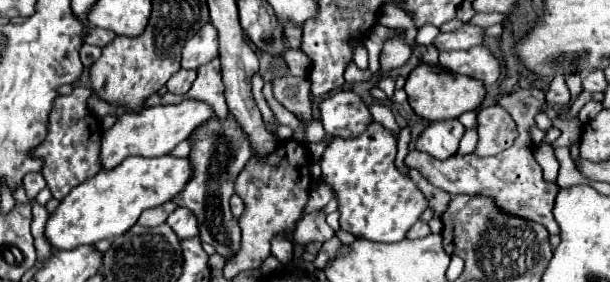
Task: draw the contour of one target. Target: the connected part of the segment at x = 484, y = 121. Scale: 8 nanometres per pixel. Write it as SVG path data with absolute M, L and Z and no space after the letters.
M485 107L479 111L479 143L475 149L477 157L497 155L511 147L517 139L517 127L511 115L499 107Z

